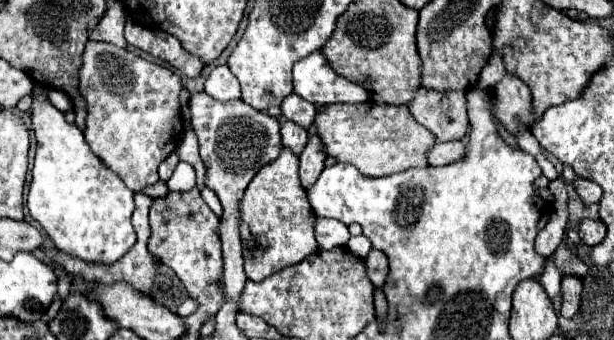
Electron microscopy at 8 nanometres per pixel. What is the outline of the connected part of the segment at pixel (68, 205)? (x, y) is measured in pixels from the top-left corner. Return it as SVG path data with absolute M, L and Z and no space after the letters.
M31 93L31 97L31 129L37 139L27 199L31 217L41 223L59 251L83 261L119 261L135 243L135 229L131 225L133 191L93 155L83 131L77 125L69 125L65 115L43 93Z

